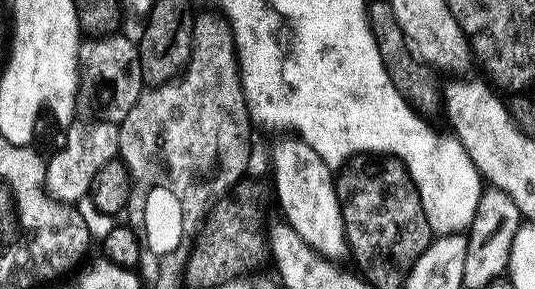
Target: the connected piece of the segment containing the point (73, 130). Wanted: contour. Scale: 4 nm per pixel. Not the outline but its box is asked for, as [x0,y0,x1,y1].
[47,118,119,203]

